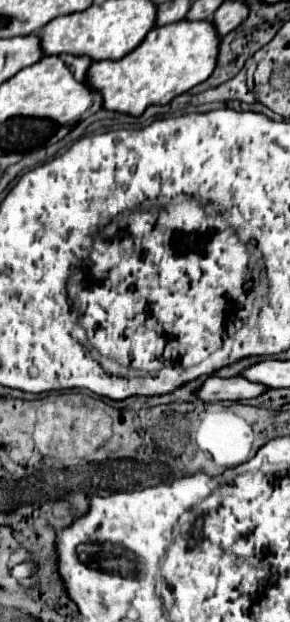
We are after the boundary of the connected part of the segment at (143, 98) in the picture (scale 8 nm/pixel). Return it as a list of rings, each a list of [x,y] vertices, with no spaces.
[[[177,21],[177,23],[171,23],[171,25],[163,25],[161,29],[151,29],[147,33],[147,37],[141,41],[141,45],[137,45],[137,49],[133,49],[133,53],[127,53],[121,61],[95,61],[89,65],[89,71],[85,73],[85,83],[89,85],[89,89],[95,89],[103,95],[103,109],[107,111],[117,111],[117,113],[125,113],[125,115],[133,115],[133,117],[139,117],[149,105],[167,105],[173,97],[181,95],[181,93],[187,93],[189,87],[193,85],[199,85],[201,81],[205,81],[209,77],[209,73],[213,73],[213,65],[217,63],[217,33],[213,33],[213,25],[209,21]]]

